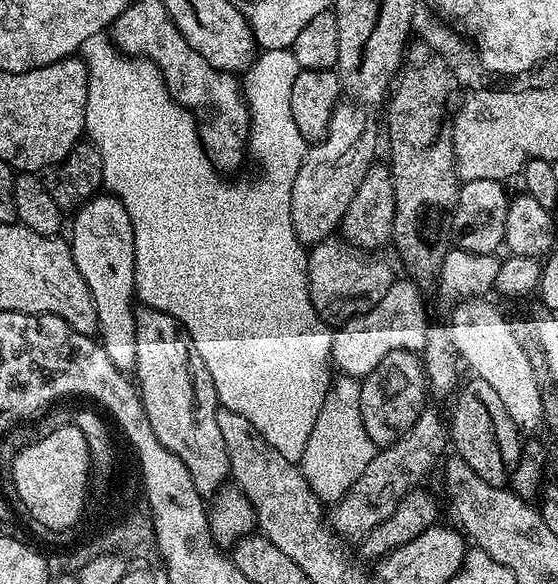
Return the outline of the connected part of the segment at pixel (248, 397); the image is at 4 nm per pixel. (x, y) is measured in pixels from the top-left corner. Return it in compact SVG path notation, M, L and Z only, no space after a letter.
M101 33L90 37L84 42L82 58L88 64L88 104L84 129L87 142L93 143L104 162L104 187L116 196L118 202L126 209L134 229L134 281L136 282L136 299L143 306L153 307L155 311L174 317L184 327L190 337L192 347L198 357L206 365L210 377L214 381L216 395L220 399L221 408L241 414L254 425L255 429L274 447L286 460L299 464L302 453L306 453L306 441L310 441L310 432L314 429L314 421L318 421L318 413L322 413L322 401L326 401L326 393L334 378L332 361L333 328L325 323L314 309L310 301L308 288L308 251L305 244L298 241L294 233L294 225L290 217L290 193L294 185L294 177L298 177L298 169L302 169L304 155L310 146L309 140L298 133L298 125L294 125L294 113L290 113L290 93L294 89L294 77L302 70L294 53L290 49L261 50L253 59L242 83L244 97L248 102L248 116L251 126L248 132L250 155L260 159L260 167L264 170L261 183L223 183L208 154L200 144L200 134L196 131L196 121L191 111L185 111L164 83L162 73L149 61L124 54L116 48L107 34Z

